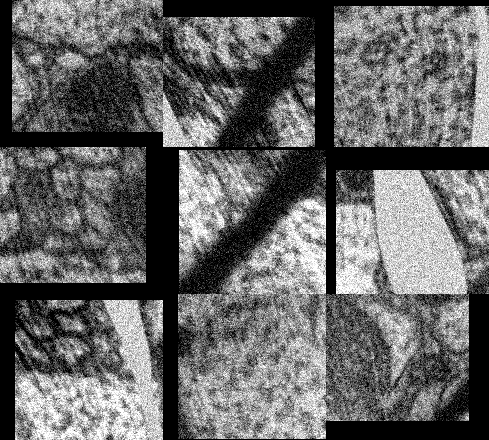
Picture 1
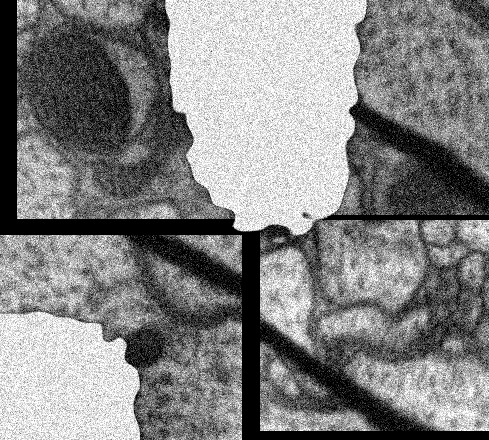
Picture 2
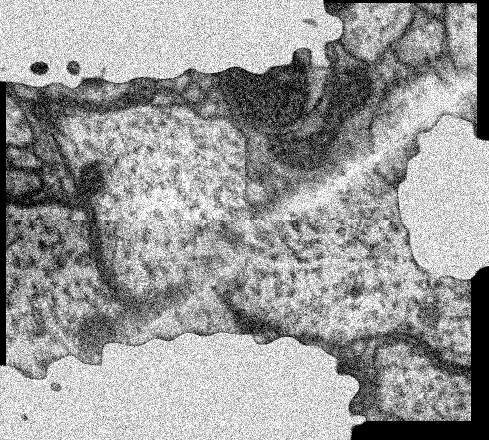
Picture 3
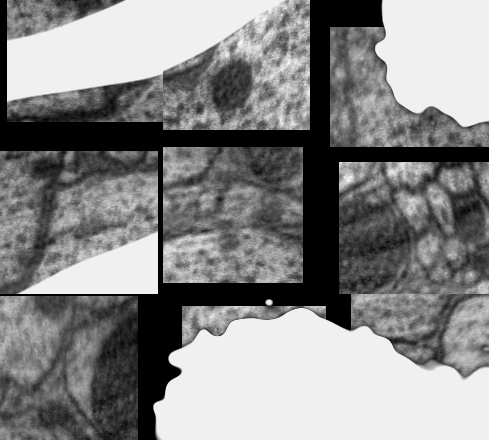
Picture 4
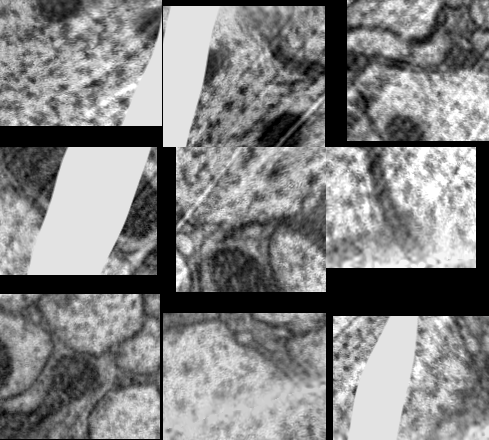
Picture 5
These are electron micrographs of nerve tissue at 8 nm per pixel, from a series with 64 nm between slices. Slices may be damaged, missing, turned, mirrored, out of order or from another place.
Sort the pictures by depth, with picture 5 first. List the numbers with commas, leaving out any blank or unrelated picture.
5, 2, 3, 1, 4

